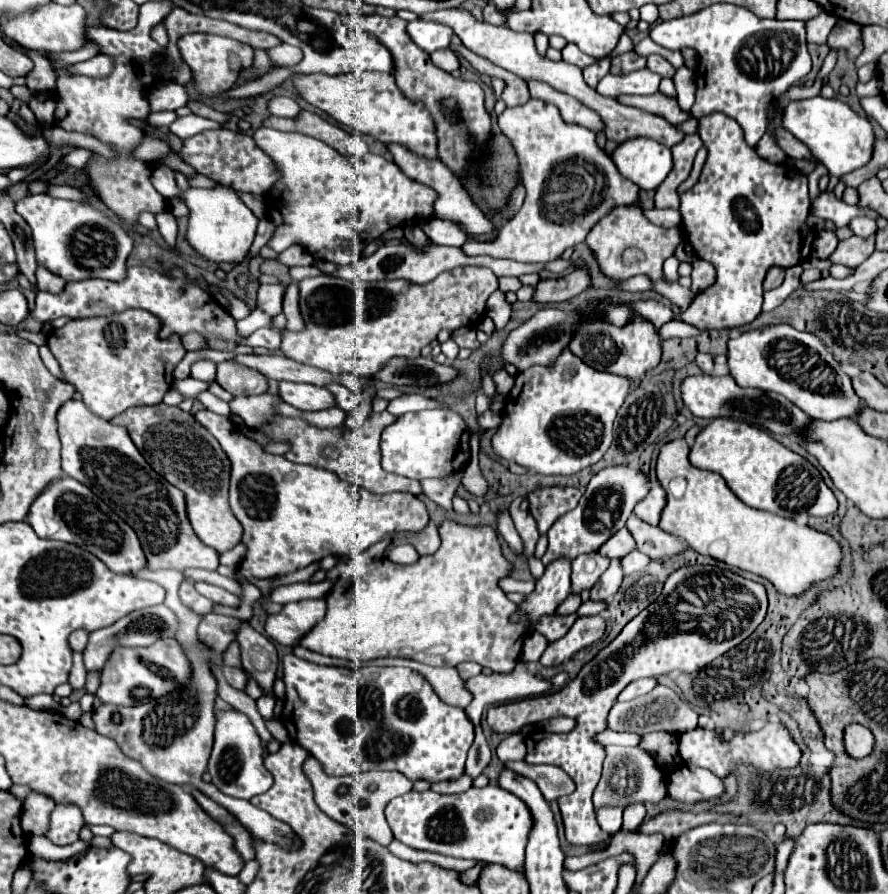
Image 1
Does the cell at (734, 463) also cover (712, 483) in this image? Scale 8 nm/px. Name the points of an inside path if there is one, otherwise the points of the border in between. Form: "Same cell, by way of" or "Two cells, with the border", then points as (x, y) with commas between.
Two cells, with the border (691, 447), (690, 462), (695, 467), (721, 474), (722, 478), (728, 483), (730, 490), (744, 504), (792, 519)

